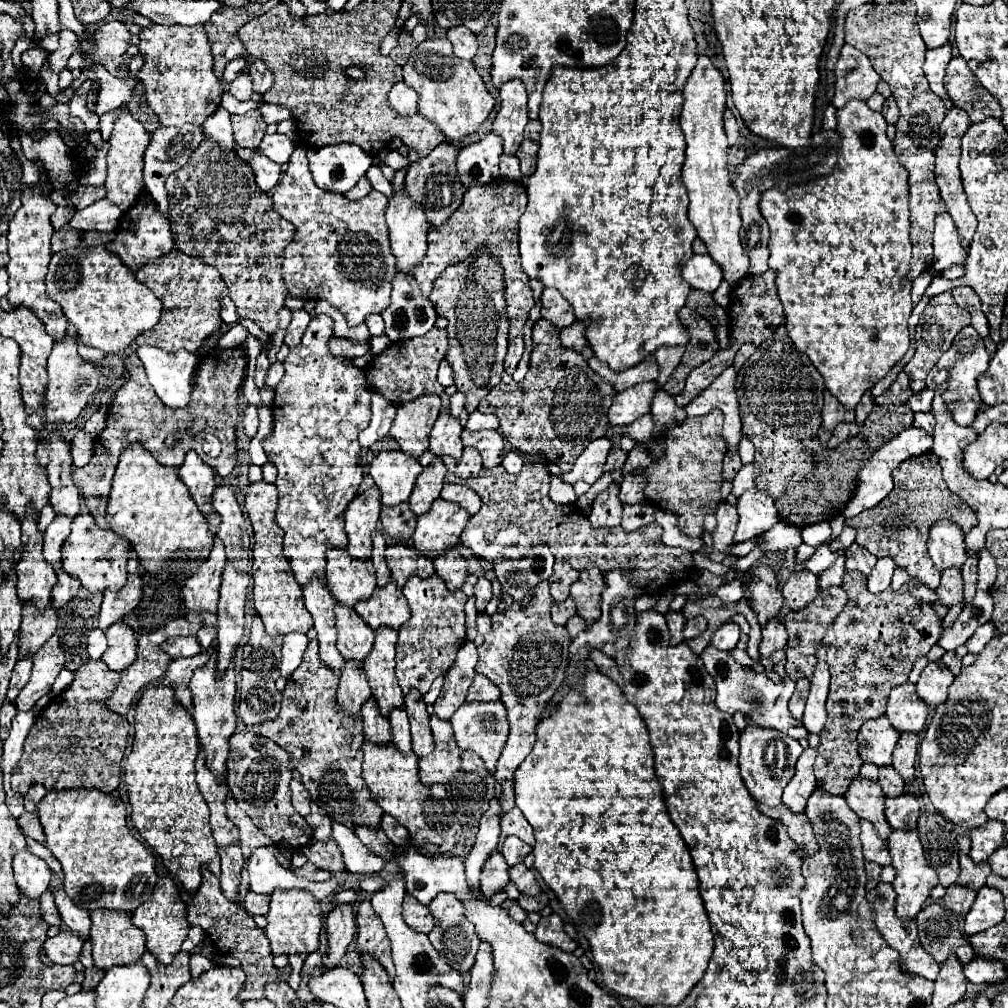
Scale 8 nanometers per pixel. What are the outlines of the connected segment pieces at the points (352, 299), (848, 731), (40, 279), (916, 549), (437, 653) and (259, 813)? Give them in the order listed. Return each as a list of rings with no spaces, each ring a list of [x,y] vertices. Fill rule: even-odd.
[[[296,147],[288,169],[272,193],[274,211],[296,227],[296,237],[284,249],[282,263],[282,279],[290,295],[298,299],[326,299],[346,315],[350,327],[360,325],[370,313],[384,311],[390,305],[392,279],[396,275],[384,223],[388,197],[370,191],[366,197],[350,201],[340,193],[318,189],[310,175],[304,147]]]
[[[846,571],[842,589],[846,591],[848,601],[842,613],[838,613],[838,617],[834,617],[834,621],[826,629],[826,635],[822,637],[816,649],[816,657],[828,663],[832,675],[830,693],[826,701],[828,719],[824,729],[820,731],[820,745],[816,757],[816,781],[830,795],[844,795],[852,777],[860,771],[862,759],[858,755],[856,735],[862,723],[884,715],[890,691],[896,685],[908,681],[908,673],[912,671],[914,661],[930,651],[930,647],[940,639],[940,629],[942,629],[942,617],[938,617],[938,613],[932,609],[932,603],[918,603],[914,595],[906,595],[890,589],[874,595],[866,589],[866,577],[860,571]]]
[[[40,185],[26,189],[22,193],[22,207],[18,209],[18,215],[14,215],[14,219],[10,221],[10,231],[8,231],[8,255],[10,255],[10,263],[6,265],[6,271],[10,275],[10,293],[8,293],[8,301],[12,307],[28,307],[30,311],[34,311],[40,321],[46,327],[46,333],[60,341],[66,335],[68,329],[68,319],[62,313],[60,305],[52,299],[46,297],[46,285],[44,285],[44,277],[48,271],[48,263],[50,263],[50,237],[54,233],[54,227],[50,223],[50,215],[54,213],[54,203],[50,197],[44,197],[40,191]]]
[[[934,453],[912,457],[900,463],[892,471],[892,479],[892,493],[874,509],[868,509],[854,519],[848,519],[846,525],[856,529],[856,543],[860,547],[866,547],[876,557],[892,557],[898,567],[904,567],[912,577],[920,579],[930,589],[936,589],[940,585],[940,573],[924,547],[928,531],[938,519],[952,519],[962,527],[964,533],[968,533],[972,527],[976,527],[974,509],[946,487],[938,457]]]
[[[438,575],[432,577],[410,577],[402,587],[404,597],[408,599],[412,617],[398,631],[396,643],[396,677],[406,695],[410,689],[428,693],[432,681],[452,667],[458,649],[466,639],[464,627],[464,603],[466,595],[462,589],[448,591],[444,581]]]
[[[238,731],[230,737],[230,757],[228,757],[228,775],[226,775],[230,797],[236,799],[238,807],[262,829],[280,849],[302,849],[312,841],[312,829],[306,819],[290,803],[290,781],[292,765],[290,755],[272,743],[270,739]]]

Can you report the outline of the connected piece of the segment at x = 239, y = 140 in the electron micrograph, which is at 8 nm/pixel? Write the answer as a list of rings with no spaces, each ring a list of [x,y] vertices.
[[[258,109],[248,111],[246,115],[232,115],[230,123],[234,131],[234,141],[238,147],[246,147],[246,149],[258,147],[266,131],[266,123]]]

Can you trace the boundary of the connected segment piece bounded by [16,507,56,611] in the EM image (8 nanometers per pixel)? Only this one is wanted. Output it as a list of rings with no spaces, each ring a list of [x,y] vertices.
[[[32,507],[26,509],[26,519],[22,521],[22,561],[16,565],[16,575],[18,575],[18,599],[22,599],[22,603],[30,603],[36,609],[44,611],[44,607],[50,605],[50,591],[56,585],[56,573],[54,569],[46,563],[46,559],[42,557],[42,533],[38,531],[38,521],[34,517]]]

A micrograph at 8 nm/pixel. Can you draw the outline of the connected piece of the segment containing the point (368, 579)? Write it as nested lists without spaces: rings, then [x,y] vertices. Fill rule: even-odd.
[[[346,549],[326,551],[326,581],[342,605],[354,607],[356,601],[368,599],[376,589],[374,567],[370,561],[354,559]]]

